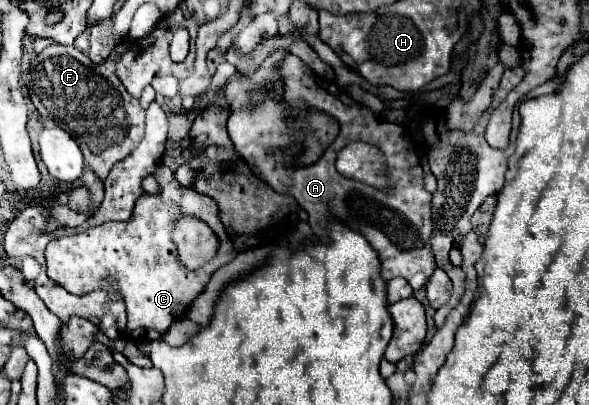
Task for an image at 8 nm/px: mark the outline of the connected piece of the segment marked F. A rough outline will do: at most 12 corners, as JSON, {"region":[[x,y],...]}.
{"region":[[51,44],[29,66],[43,118],[99,180],[135,150],[145,112],[115,76]]}

